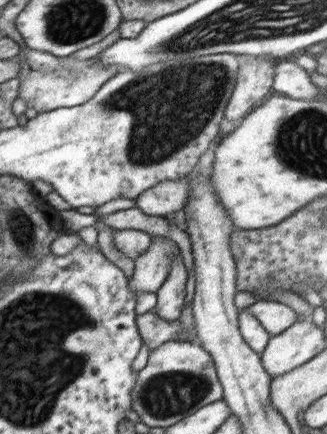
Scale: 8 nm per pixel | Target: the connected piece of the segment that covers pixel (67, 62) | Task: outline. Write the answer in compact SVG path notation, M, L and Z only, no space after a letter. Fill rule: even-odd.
M60 58L60 65L56 70L30 70L26 80L19 82L17 98L26 102L27 109L36 113L54 111L61 107L74 107L87 103L99 91L99 89L114 77L119 71L116 64L102 64L98 58L84 59Z

